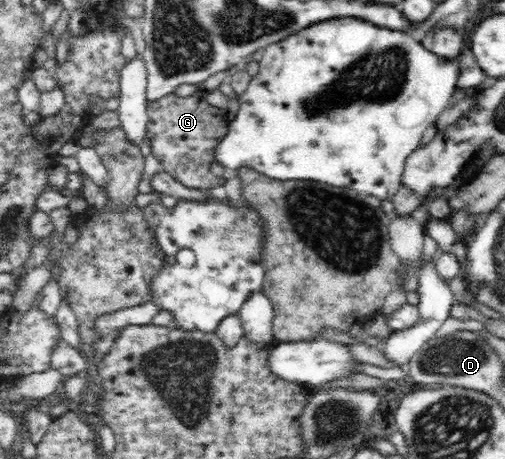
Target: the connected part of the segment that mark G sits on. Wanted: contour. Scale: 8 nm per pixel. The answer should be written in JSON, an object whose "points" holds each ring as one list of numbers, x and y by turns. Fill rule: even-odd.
{"points":[[198,89,188,97,180,97,171,92,160,99,149,101,147,113,147,138,152,154,166,173,190,189,210,190,225,184,225,167,213,158,213,149,224,136,226,113,222,108,216,109,206,101,203,89]]}

